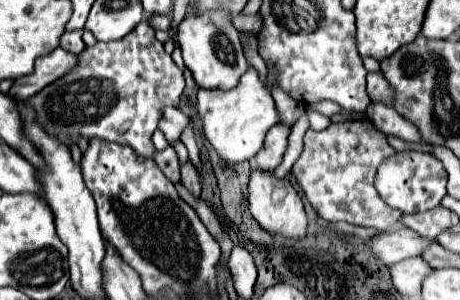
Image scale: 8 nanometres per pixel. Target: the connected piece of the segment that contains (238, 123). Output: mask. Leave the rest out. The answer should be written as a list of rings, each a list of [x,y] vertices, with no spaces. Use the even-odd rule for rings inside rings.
[[[253,66],[245,70],[239,84],[231,90],[201,88],[197,94],[197,112],[203,120],[205,138],[227,164],[251,160],[261,150],[267,130],[279,122],[271,92],[267,90],[265,82],[261,82],[259,72]]]

